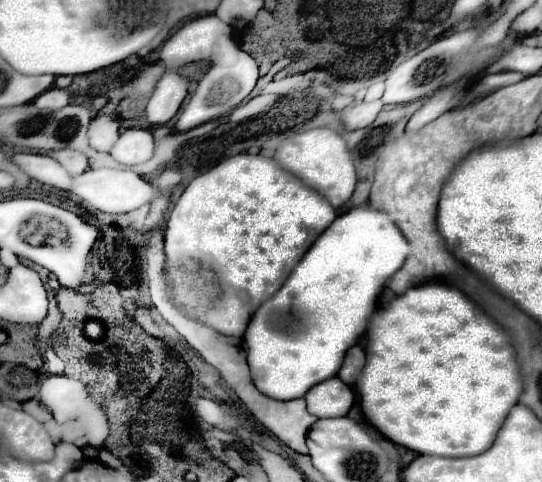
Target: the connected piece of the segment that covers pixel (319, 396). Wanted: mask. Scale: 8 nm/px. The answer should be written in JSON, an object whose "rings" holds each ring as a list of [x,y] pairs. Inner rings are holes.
{"rings":[[[330,378],[310,388],[304,398],[308,402],[308,412],[316,418],[334,418],[346,416],[356,396],[348,384],[342,384],[338,378]]]}

